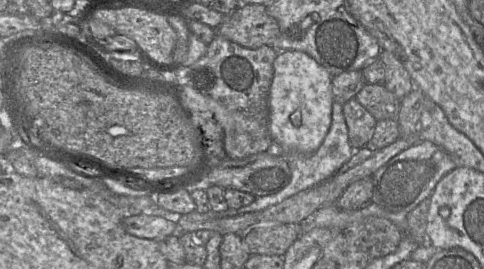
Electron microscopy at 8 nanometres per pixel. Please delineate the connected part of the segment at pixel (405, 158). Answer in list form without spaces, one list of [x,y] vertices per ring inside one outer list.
[[[419,141],[374,173],[371,201],[393,213],[409,213],[422,200],[430,197],[441,178],[455,167],[457,166],[443,149],[430,141]]]

